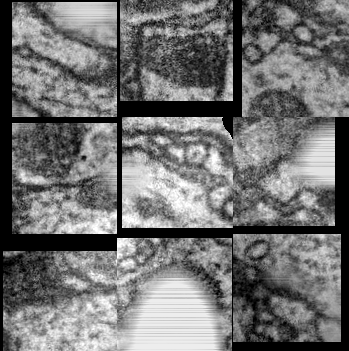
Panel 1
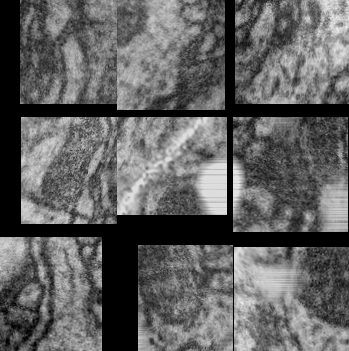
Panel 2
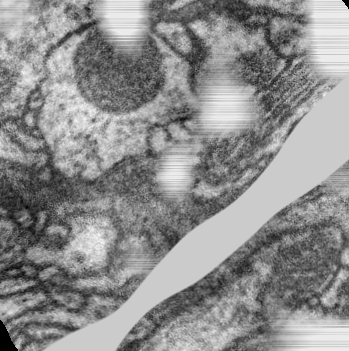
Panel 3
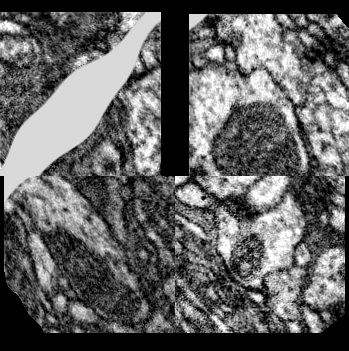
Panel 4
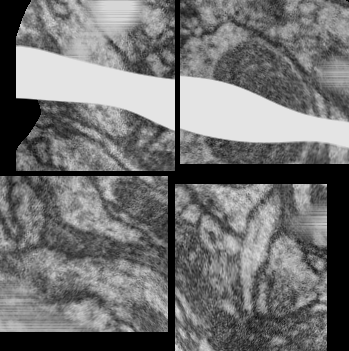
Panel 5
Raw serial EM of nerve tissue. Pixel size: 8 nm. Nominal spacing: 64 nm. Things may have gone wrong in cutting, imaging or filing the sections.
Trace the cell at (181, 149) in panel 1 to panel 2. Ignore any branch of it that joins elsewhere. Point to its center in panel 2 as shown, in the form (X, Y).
(27, 298)

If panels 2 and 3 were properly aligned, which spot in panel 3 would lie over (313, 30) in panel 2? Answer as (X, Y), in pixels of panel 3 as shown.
(54, 234)

